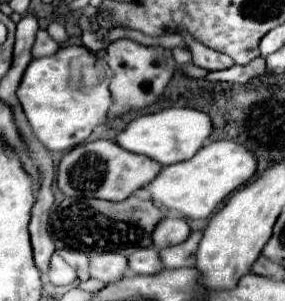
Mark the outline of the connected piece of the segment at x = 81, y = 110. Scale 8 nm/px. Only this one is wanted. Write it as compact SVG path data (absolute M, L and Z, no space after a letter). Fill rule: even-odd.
M64 45L54 55L32 59L16 91L24 115L32 127L32 133L50 151L68 151L84 143L90 133L106 119L108 107L112 105L112 93L106 81L98 85L98 93L80 93L76 89L70 89L68 85L66 69L70 59L86 51L88 49L82 45Z

